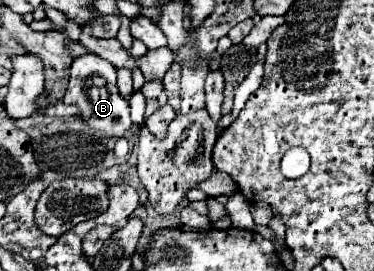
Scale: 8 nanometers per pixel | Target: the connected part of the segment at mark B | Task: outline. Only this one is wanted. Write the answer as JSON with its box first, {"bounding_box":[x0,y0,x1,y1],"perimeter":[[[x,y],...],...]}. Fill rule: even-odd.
{"bounding_box":[64,53,130,137],"perimeter":[[[84,53],[80,57],[74,59],[72,67],[70,67],[70,83],[68,83],[68,91],[64,97],[66,105],[78,105],[82,109],[82,119],[94,129],[94,131],[102,131],[106,137],[122,137],[130,125],[130,105],[128,101],[118,93],[116,87],[116,69],[102,57],[94,55],[94,53]],[[96,77],[100,77],[104,83],[96,85]]]}

